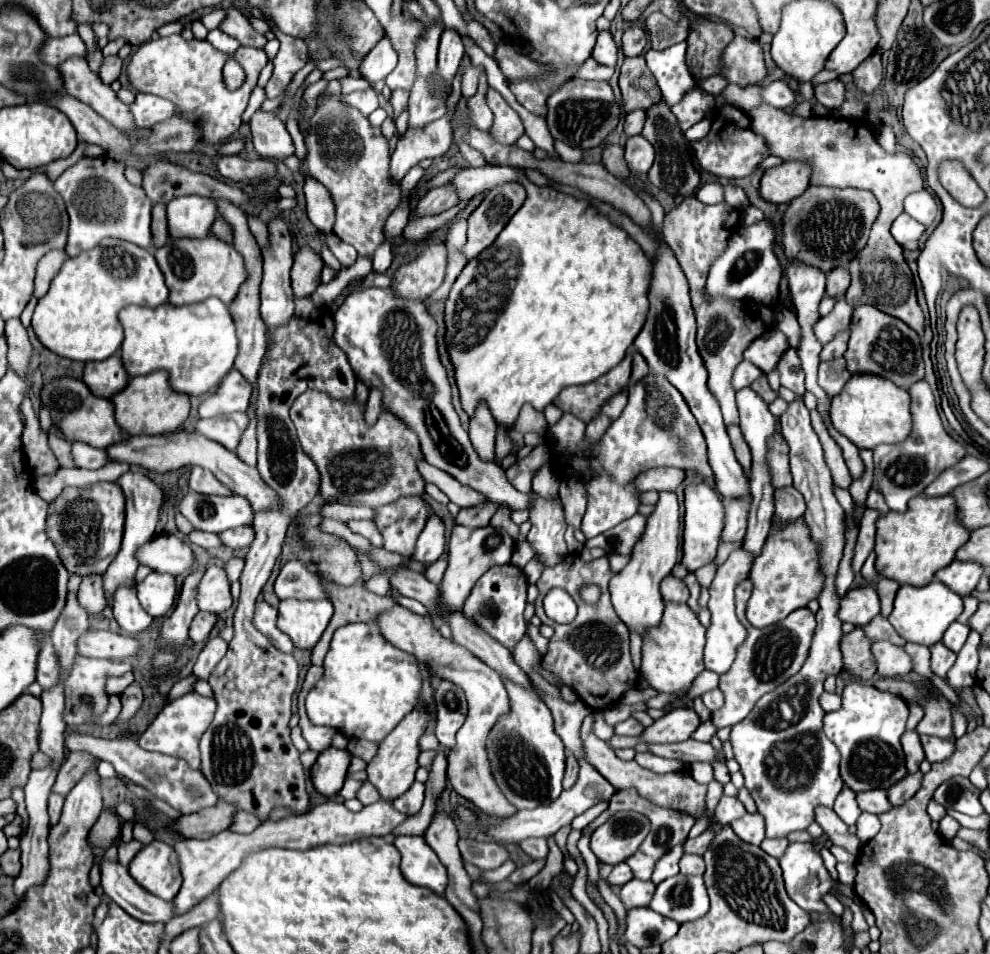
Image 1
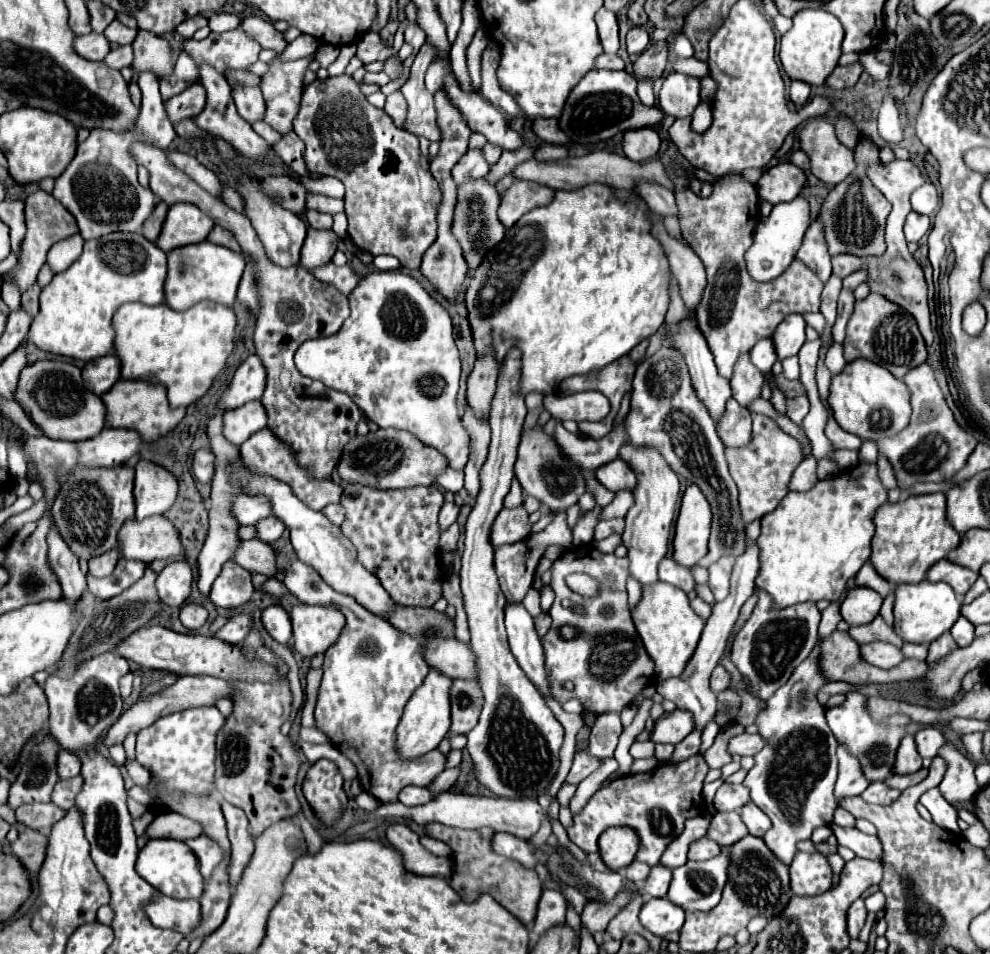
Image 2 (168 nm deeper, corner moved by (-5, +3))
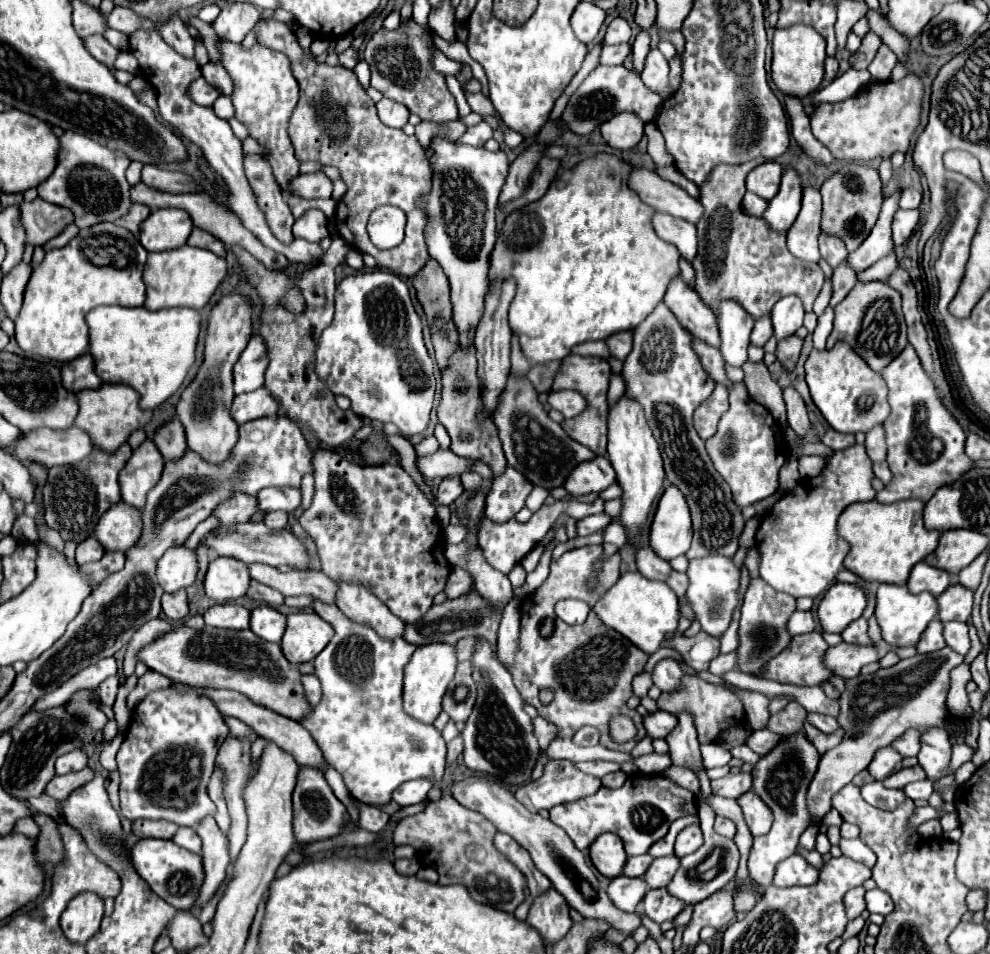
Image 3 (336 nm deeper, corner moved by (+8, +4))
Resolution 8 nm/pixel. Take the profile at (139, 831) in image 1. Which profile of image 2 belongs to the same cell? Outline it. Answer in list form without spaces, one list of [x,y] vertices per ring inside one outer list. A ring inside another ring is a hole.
[[[125,759],[125,771],[129,773],[129,777],[135,781],[135,785],[145,785],[145,781],[149,781],[149,775],[145,773],[145,769],[135,761],[135,759]]]

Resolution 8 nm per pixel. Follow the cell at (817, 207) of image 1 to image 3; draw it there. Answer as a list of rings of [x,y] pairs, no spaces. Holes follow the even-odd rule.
[[[846,162],[838,172],[834,172],[820,188],[824,198],[822,208],[822,220],[820,228],[822,232],[828,232],[830,236],[836,236],[844,240],[848,252],[854,252],[864,238],[868,238],[868,232],[878,220],[880,206],[882,206],[882,182],[878,176],[878,170],[874,170],[868,164],[858,162]]]

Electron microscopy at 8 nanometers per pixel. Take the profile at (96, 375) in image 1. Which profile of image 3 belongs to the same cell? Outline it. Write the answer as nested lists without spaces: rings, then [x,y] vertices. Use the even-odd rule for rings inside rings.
[[[84,354],[76,360],[70,360],[62,366],[62,384],[70,392],[80,392],[86,388],[98,388],[102,380],[94,370],[92,354]]]

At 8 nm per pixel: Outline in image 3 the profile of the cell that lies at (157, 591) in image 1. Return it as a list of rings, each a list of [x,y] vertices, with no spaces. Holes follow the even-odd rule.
[[[172,546],[158,560],[156,578],[164,592],[176,592],[180,588],[188,588],[198,572],[196,554],[184,546]]]

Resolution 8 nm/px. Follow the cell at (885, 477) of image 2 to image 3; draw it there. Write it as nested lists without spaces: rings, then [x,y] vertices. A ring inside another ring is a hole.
[[[876,426],[866,434],[866,452],[868,452],[872,462],[884,462],[886,460],[886,442],[884,442],[882,426]]]

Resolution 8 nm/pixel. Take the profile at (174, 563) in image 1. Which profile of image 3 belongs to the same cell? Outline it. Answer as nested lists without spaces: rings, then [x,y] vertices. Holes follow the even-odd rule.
[[[118,502],[112,506],[96,524],[96,538],[106,552],[126,552],[136,546],[142,532],[140,510]]]

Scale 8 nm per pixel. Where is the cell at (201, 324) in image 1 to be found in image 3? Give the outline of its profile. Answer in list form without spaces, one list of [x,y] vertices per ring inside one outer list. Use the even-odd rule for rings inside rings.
[[[98,306],[86,316],[90,328],[90,354],[96,360],[96,372],[102,382],[128,384],[140,394],[140,406],[154,410],[168,400],[184,382],[196,360],[196,344],[202,328],[200,312],[194,308],[168,308],[152,312],[148,308],[124,308],[124,306]]]

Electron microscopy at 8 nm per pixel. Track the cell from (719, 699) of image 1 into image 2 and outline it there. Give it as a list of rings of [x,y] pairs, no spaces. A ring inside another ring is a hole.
[[[717,665],[713,675],[711,675],[711,689],[713,689],[713,693],[725,691],[729,685],[731,685],[731,673],[723,665]]]

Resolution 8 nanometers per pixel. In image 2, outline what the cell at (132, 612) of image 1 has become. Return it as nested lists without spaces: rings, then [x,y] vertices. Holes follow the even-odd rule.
[[[121,557],[117,561],[115,571],[111,575],[107,575],[107,577],[99,579],[99,577],[93,577],[93,575],[87,573],[87,587],[99,599],[119,595],[125,589],[129,589],[129,585],[133,585],[135,581],[139,581],[139,577],[143,575],[145,567],[147,565],[141,563],[141,561],[131,561],[131,559]]]

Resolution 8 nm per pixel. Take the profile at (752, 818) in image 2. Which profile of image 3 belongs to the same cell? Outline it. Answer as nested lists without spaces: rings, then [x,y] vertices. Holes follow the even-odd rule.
[[[750,790],[746,794],[742,794],[738,798],[738,804],[742,808],[742,814],[744,814],[744,820],[750,828],[750,832],[754,836],[760,836],[760,834],[766,834],[770,830],[770,824],[772,824],[772,812],[768,810],[768,806]]]

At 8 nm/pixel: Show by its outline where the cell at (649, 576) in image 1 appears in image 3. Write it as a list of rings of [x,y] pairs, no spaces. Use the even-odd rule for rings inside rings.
[[[622,396],[618,400],[618,404],[612,406],[608,412],[608,460],[610,460],[612,468],[616,470],[618,484],[622,488],[622,510],[620,510],[618,518],[622,522],[622,526],[630,532],[630,544],[638,550],[638,542],[642,538],[642,530],[648,522],[648,516],[656,506],[656,498],[660,498],[660,494],[664,490],[664,468],[662,468],[662,456],[658,450],[658,442],[654,440],[652,430],[646,424],[640,404],[634,400],[628,400],[626,396]]]

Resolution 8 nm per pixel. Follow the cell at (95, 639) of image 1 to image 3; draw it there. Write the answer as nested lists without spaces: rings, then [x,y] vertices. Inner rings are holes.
[[[180,626],[142,646],[136,656],[138,662],[146,664],[154,672],[168,676],[172,682],[236,690],[248,696],[252,702],[262,704],[264,708],[272,708],[272,712],[280,712],[292,720],[300,720],[300,716],[310,712],[300,684],[298,668],[284,658],[280,644],[264,642],[250,630],[212,630],[208,626],[194,630]]]

